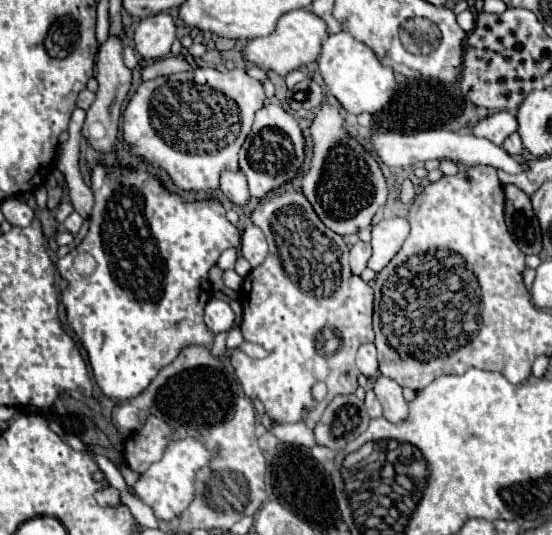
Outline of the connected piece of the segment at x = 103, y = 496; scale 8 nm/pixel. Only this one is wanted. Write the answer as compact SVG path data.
M108 485L104 491L100 491L100 493L96 495L96 499L100 501L100 505L116 505L116 503L120 503L118 491L116 491L116 489L112 489L110 485Z

